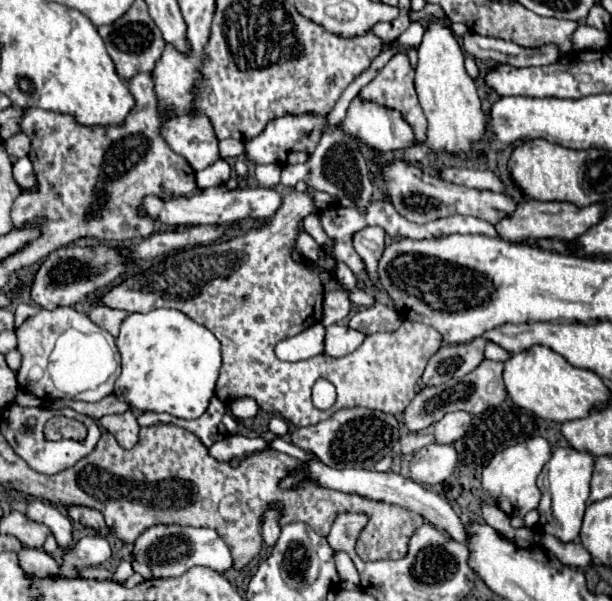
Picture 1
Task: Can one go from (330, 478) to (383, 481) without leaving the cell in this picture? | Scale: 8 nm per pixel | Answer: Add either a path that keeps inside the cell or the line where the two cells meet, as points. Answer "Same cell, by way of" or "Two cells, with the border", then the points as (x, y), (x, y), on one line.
Same cell, by way of (356, 480)

